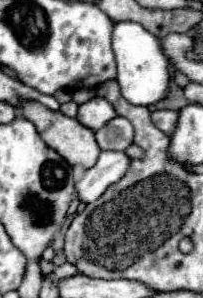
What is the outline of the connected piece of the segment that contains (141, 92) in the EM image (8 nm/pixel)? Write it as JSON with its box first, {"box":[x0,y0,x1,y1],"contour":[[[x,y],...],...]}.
{"box":[113,21,169,105],"contour":[[[119,21],[113,27],[113,53],[117,59],[117,81],[121,95],[133,105],[155,105],[167,97],[169,91],[169,61],[159,47],[159,39],[143,25],[133,21]]]}

